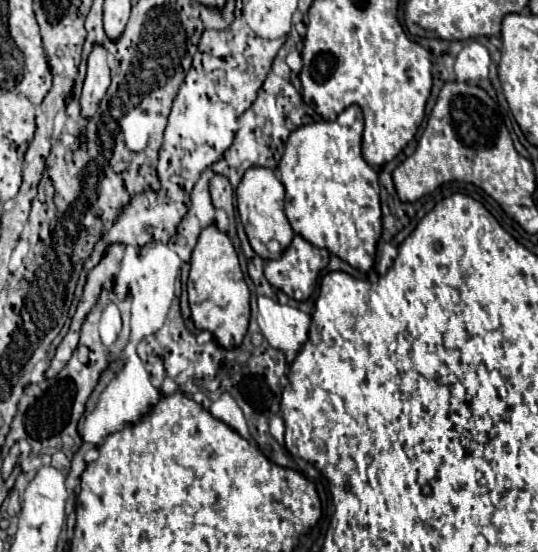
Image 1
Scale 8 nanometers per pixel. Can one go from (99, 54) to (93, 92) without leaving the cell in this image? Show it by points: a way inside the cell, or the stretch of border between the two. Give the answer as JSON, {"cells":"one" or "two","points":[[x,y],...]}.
{"cells":"one","points":[[104,75]]}

